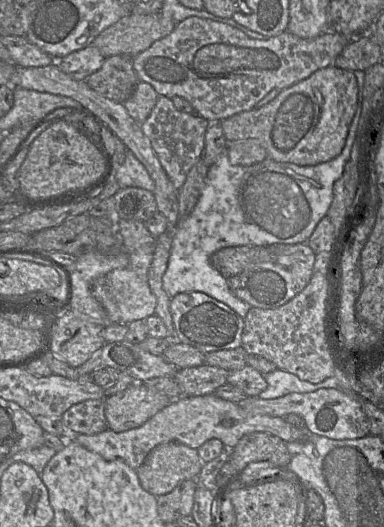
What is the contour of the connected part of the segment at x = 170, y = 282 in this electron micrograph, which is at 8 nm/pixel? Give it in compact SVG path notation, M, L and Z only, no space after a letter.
M365 71L352 72L358 83L357 109L350 124L345 145L337 157L312 166L282 163L270 158L250 166L238 166L232 165L227 152L223 151L209 166L203 189L194 209L188 216L181 218L176 226L170 226L172 235L170 256L162 278L163 288L170 298L180 293L203 292L223 302L245 318L251 306L232 293L228 280L210 264L210 256L222 248L231 246L307 243L318 222L327 215L333 200L333 184L342 176L356 138L363 107Z

